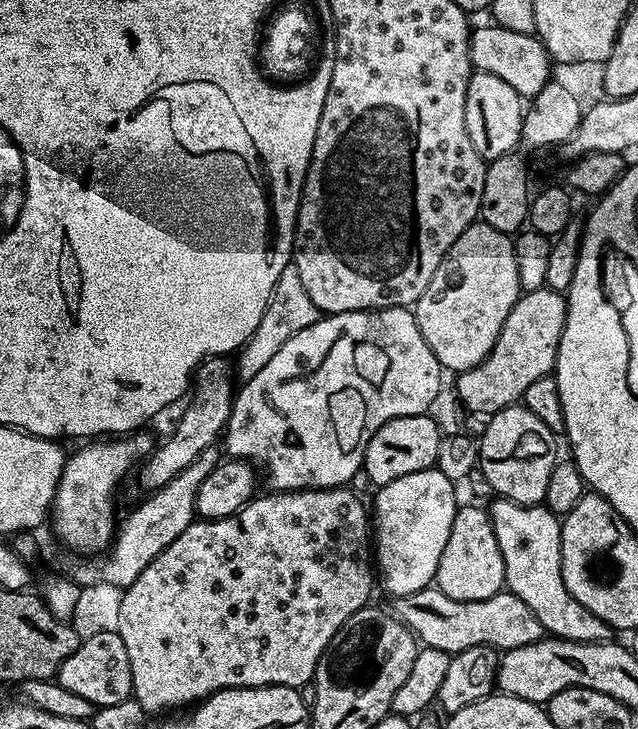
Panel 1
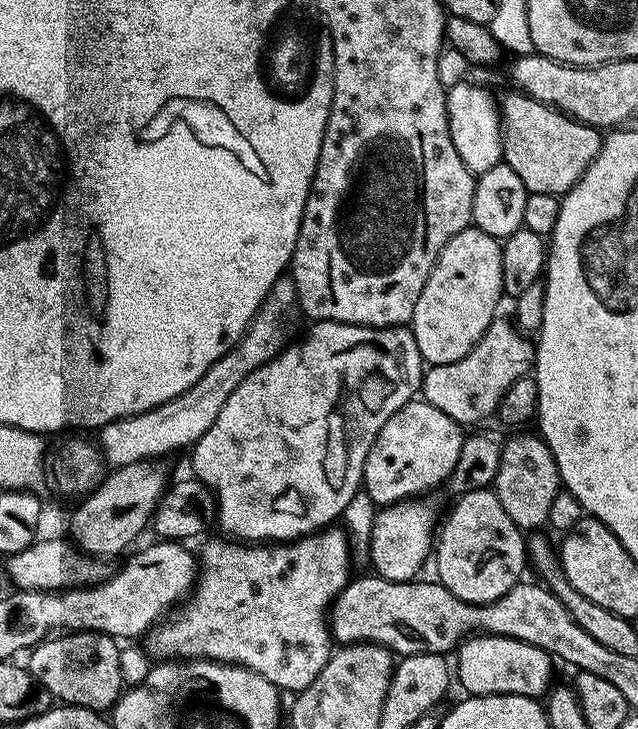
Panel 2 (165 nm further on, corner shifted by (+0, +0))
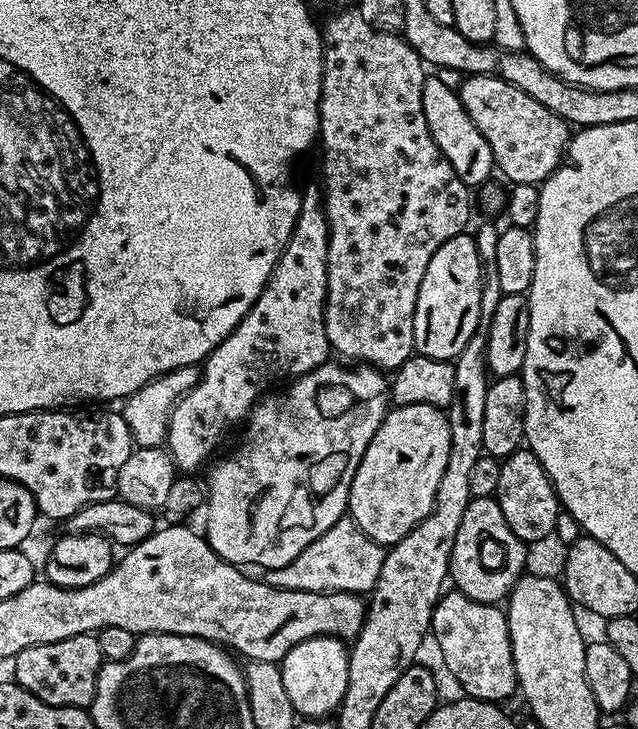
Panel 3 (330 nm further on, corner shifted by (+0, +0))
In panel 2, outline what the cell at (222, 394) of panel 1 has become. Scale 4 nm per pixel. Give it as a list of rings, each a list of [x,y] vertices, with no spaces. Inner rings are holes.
[[[139,460],[130,466],[112,468],[105,475],[104,480],[98,487],[88,493],[79,501],[80,504],[71,513],[70,540],[82,552],[97,558],[109,558],[116,556],[119,552],[127,553],[133,547],[132,543],[144,532],[144,527],[153,523],[156,514],[156,504],[166,491],[164,484],[164,472],[159,468],[159,463],[151,460]]]

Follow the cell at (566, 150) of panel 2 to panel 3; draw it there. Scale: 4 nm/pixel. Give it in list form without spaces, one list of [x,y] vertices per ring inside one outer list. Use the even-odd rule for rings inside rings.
[[[498,75],[464,76],[458,84],[460,101],[470,114],[470,122],[482,130],[482,138],[490,142],[492,163],[509,185],[541,185],[559,168],[568,150],[570,126],[558,114],[546,110],[542,102],[534,102],[530,94],[522,94],[518,86]]]

